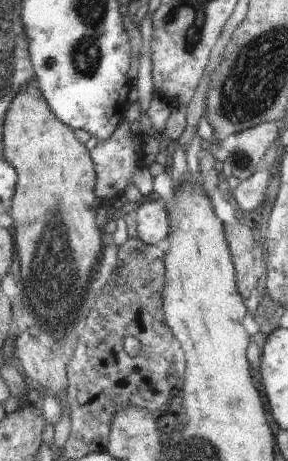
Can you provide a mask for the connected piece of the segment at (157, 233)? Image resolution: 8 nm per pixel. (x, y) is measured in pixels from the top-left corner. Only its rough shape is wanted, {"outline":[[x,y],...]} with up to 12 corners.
{"outline":[[163,202],[133,213],[138,238],[156,245],[171,232]]}

